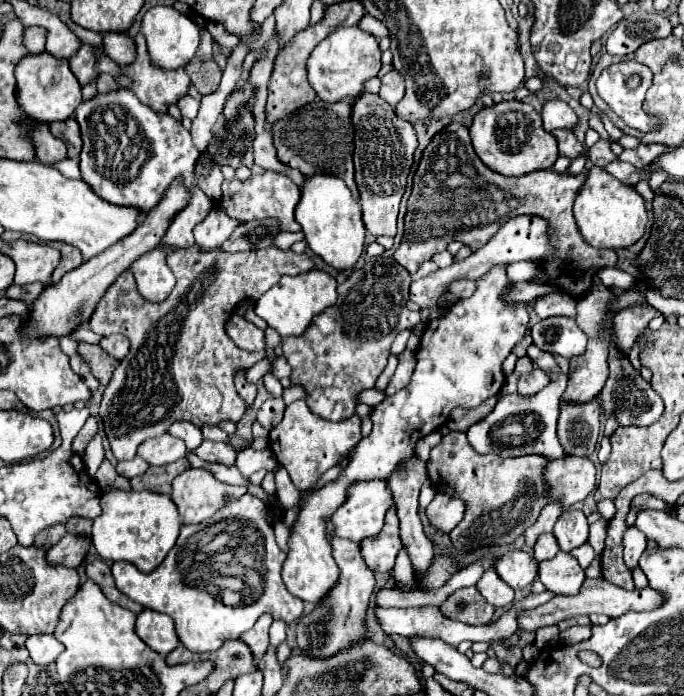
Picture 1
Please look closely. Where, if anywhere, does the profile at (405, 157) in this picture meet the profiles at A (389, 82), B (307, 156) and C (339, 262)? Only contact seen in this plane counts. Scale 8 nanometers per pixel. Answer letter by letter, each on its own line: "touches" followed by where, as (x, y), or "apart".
A: touches (385, 100)
B: touches (352, 152)
C: touches (361, 217)

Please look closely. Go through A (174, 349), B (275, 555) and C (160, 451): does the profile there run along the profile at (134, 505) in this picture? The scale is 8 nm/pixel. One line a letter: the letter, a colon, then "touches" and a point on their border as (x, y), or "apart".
A: apart
B: touches (158, 565)
C: apart

